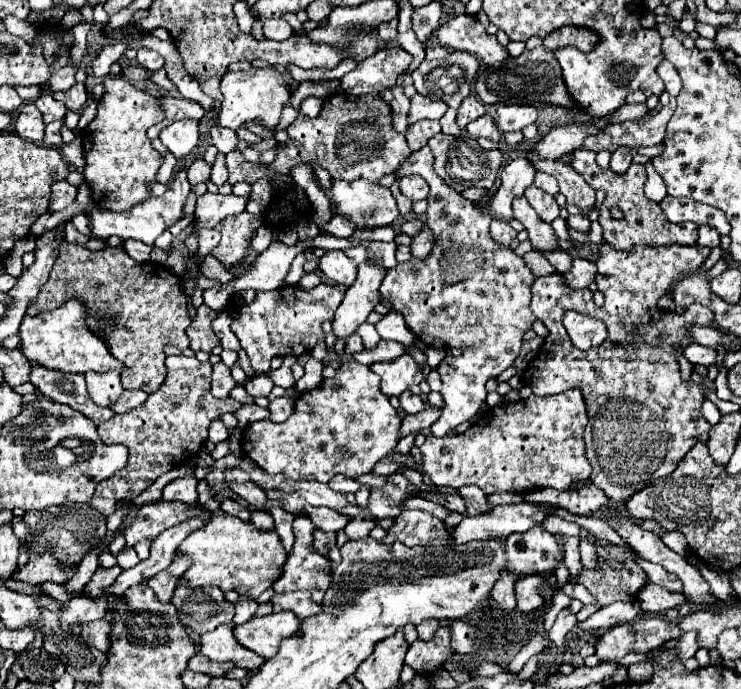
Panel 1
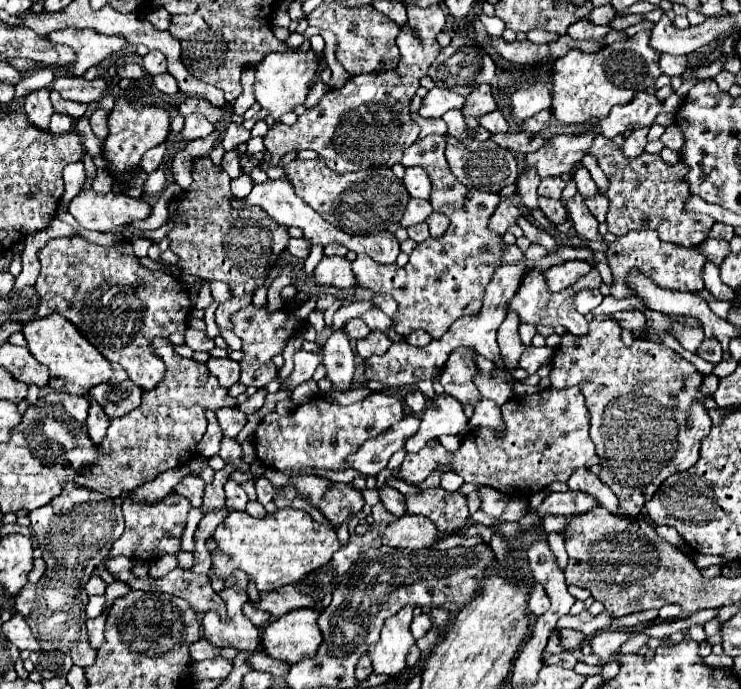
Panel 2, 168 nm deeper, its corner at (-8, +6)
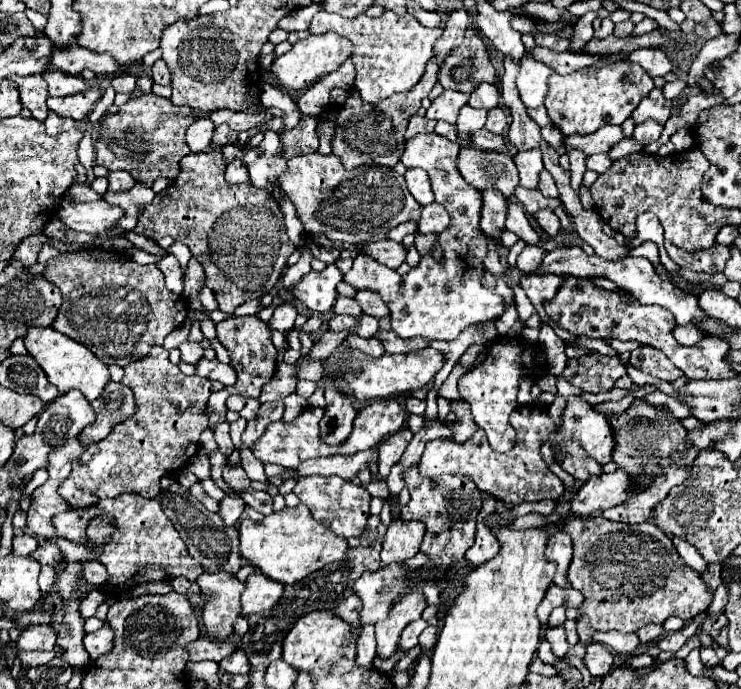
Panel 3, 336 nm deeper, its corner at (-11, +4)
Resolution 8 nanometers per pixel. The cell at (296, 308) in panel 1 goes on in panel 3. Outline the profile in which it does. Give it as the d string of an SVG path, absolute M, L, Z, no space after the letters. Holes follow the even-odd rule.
M259 316L225 318L223 322L217 324L217 338L231 354L231 366L237 370L237 382L231 388L223 388L209 398L207 416L209 416L209 428L211 430L215 424L226 421L227 408L225 403L231 394L241 394L243 398L247 398L247 396L257 398L261 392L261 386L271 380L271 376L275 374L275 368L277 368L277 362L275 362L277 348L271 342L271 332L269 332L267 324L261 322Z

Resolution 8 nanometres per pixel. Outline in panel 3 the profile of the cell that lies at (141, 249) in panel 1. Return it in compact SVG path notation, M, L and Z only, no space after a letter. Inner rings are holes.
M165 252L159 262L161 262L161 264L159 264L157 268L165 274L167 288L169 288L171 292L175 292L175 294L181 294L181 292L183 292L183 272L181 272L181 268L179 268L177 258L175 258L173 254ZM163 260L165 260L165 262L163 262Z

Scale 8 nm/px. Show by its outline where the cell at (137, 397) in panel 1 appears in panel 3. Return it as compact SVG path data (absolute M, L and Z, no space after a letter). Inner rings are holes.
M109 382L103 394L93 400L93 410L97 414L97 420L93 422L93 426L87 426L79 434L85 444L103 440L113 430L113 426L135 414L137 406L129 386L123 386L121 382Z

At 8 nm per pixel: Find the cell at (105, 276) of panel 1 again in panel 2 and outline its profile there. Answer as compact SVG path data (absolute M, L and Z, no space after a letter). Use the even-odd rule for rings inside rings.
M80 236L50 240L44 248L40 248L38 260L42 264L40 276L36 280L36 290L40 294L38 318L50 316L52 312L62 314L68 322L80 328L80 334L86 336L90 344L94 344L98 352L106 356L106 360L118 362L136 386L144 390L154 388L164 376L164 362L152 354L150 342L156 336L170 336L176 330L186 330L192 300L184 282L178 276L168 276L166 272L154 272L140 266L130 246L128 252L122 254L116 248L104 248Z

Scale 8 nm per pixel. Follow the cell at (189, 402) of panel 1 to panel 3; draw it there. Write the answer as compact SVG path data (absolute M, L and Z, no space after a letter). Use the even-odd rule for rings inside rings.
M153 346L149 356L131 362L121 382L133 390L137 412L115 426L103 442L91 444L73 460L69 478L59 486L59 494L73 508L85 508L103 498L117 498L123 492L155 498L161 492L159 480L185 468L199 452L199 436L207 428L207 398L225 388L221 382L197 374L185 376L179 366L169 360L163 346Z

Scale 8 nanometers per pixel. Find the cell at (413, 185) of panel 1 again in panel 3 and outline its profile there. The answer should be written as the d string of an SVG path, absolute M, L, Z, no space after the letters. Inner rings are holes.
M409 168L407 174L405 174L405 182L407 182L409 192L413 194L413 198L421 206L427 206L427 204L433 202L431 182L429 182L429 176L427 176L425 170L421 170L421 168Z

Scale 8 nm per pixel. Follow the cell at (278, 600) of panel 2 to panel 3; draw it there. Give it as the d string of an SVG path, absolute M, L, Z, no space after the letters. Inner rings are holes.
M255 572L247 578L245 582L245 590L241 594L241 608L243 614L255 614L255 612L263 612L269 610L271 606L275 606L275 602L279 602L283 594L283 584L269 580L267 576Z

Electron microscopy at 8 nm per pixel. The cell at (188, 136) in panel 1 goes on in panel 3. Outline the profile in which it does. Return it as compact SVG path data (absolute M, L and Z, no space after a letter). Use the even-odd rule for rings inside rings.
M197 118L189 128L187 128L187 144L191 152L207 152L213 136L213 122L209 118Z

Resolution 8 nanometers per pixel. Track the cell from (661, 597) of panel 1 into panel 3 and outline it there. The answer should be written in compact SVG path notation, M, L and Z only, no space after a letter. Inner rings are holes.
M675 538L673 544L675 544L675 548L683 558L684 562L691 566L691 568L698 572L704 572L707 569L708 564L693 545L685 540L681 540L681 538Z

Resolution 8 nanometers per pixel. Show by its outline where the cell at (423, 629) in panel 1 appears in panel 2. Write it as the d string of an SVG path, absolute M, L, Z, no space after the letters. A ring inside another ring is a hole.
M420 614L420 616L414 616L414 620L410 624L410 632L418 640L418 638L422 638L430 630L430 626L432 626L430 616L428 614Z

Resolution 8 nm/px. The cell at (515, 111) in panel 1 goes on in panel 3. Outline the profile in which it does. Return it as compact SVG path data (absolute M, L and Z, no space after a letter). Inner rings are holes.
M523 58L521 70L517 76L517 88L521 92L521 100L527 108L537 108L547 98L547 80L551 76L551 68L539 60Z

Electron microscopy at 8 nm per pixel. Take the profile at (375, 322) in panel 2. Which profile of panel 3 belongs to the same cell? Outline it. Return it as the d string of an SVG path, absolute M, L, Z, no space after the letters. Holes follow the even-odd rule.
M359 290L355 300L359 302L363 314L369 314L373 318L385 318L389 314L385 302L379 298L379 294L371 292L371 290Z

